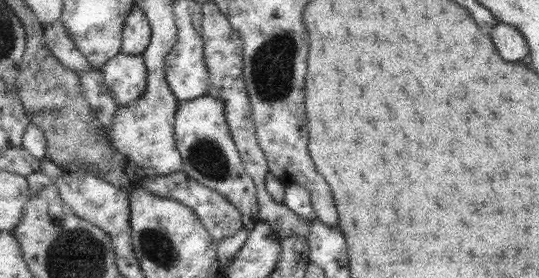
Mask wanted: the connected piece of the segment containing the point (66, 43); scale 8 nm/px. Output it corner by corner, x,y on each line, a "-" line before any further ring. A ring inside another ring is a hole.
61,19
54,21
52,24
44,24
45,40
48,48
51,49
53,56
60,60
68,69
75,71
78,75
83,74
88,69
96,69
89,66
89,60
76,47
76,44
67,35
67,29
63,27

